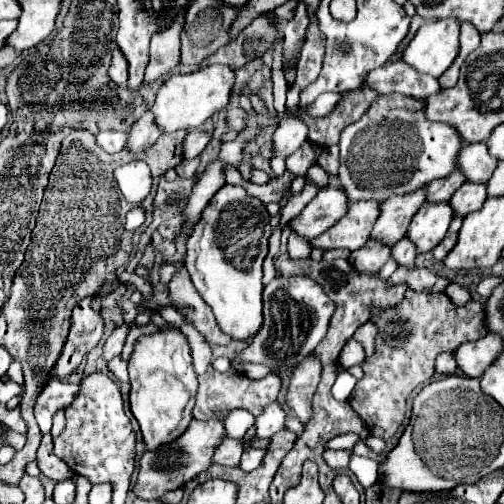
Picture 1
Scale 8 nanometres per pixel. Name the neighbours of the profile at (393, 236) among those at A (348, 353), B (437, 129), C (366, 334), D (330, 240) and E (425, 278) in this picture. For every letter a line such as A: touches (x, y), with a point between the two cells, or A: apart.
A: apart
B: touches (402, 196)
C: apart
D: touches (374, 222)
E: apart

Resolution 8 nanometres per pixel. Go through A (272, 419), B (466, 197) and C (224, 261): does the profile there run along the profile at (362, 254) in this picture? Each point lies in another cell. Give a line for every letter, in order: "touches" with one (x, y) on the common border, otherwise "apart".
A: apart
B: apart
C: apart

